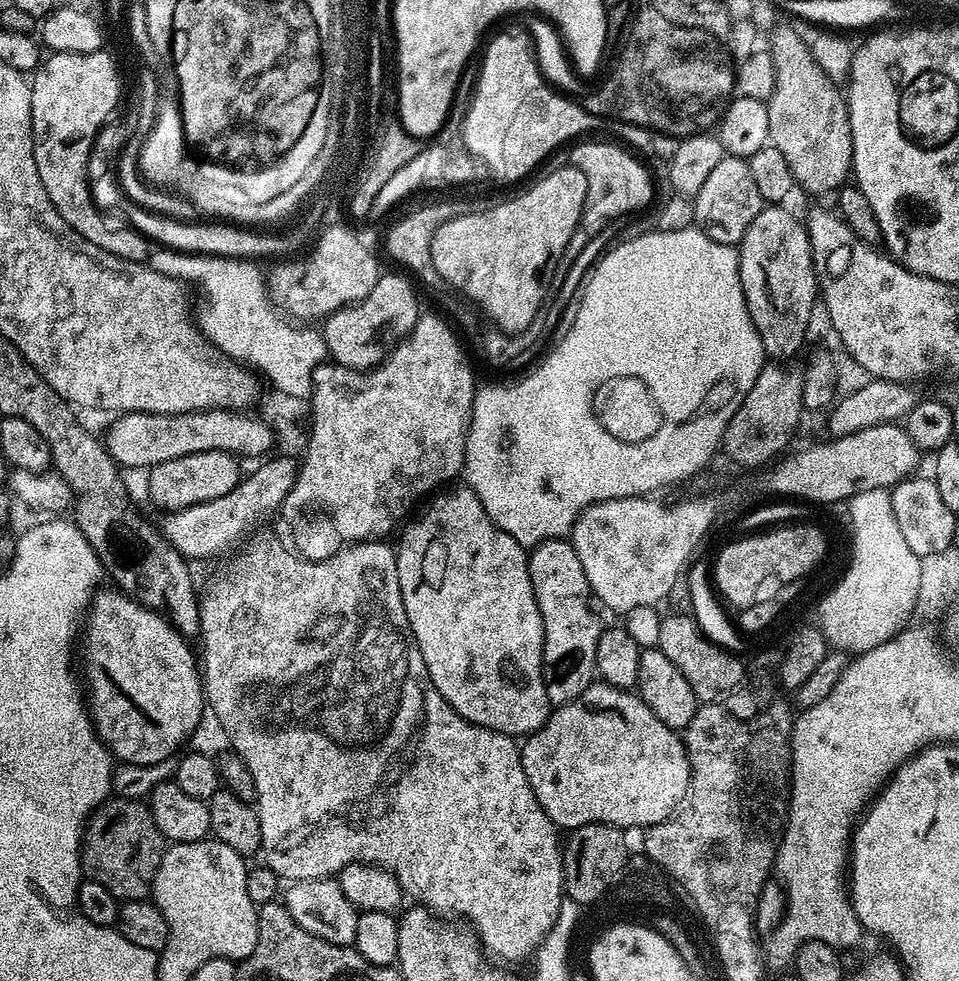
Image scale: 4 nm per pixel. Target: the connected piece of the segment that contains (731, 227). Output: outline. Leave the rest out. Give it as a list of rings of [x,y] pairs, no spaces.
[[[725,154],[722,162],[718,162],[718,166],[714,166],[714,171],[707,176],[702,190],[698,190],[694,198],[694,207],[696,209],[695,223],[701,232],[705,232],[714,242],[739,245],[750,222],[754,222],[761,208],[765,207],[762,194],[758,194],[758,186],[750,175],[747,159],[743,156]]]

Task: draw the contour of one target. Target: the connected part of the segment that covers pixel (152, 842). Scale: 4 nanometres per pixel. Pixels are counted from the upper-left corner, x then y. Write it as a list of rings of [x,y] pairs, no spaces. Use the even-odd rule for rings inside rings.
[[[109,798],[89,816],[84,826],[80,866],[87,879],[106,886],[117,902],[143,900],[152,891],[165,847],[165,838],[158,826],[154,826],[154,814],[144,800]]]

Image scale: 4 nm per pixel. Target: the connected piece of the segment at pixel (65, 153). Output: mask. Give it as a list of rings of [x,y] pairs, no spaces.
[[[107,51],[90,54],[70,54],[57,52],[49,55],[36,69],[30,80],[30,114],[32,115],[32,141],[34,142],[34,162],[38,166],[38,178],[42,186],[46,186],[46,194],[50,194],[50,202],[54,202],[54,210],[62,214],[62,218],[86,242],[94,242],[102,250],[122,258],[126,262],[143,264],[149,259],[150,241],[141,232],[131,226],[119,228],[107,220],[109,217],[97,208],[92,198],[92,184],[88,178],[88,159],[93,159],[93,144],[100,129],[107,124],[120,100],[120,72],[116,64],[107,56]]]

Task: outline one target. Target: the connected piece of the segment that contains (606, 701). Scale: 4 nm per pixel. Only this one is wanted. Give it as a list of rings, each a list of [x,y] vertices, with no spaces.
[[[593,682],[578,699],[571,700],[568,704],[553,707],[549,711],[547,722],[523,741],[520,761],[522,762],[522,770],[526,770],[530,790],[534,790],[534,798],[538,798],[538,806],[542,806],[542,810],[546,810],[548,817],[560,830],[581,828],[587,824],[612,824],[621,830],[629,830],[628,828],[647,830],[652,825],[662,822],[667,816],[672,815],[686,794],[688,779],[692,773],[681,733],[666,726],[666,722],[662,722],[662,718],[658,718],[658,714],[654,714],[654,710],[650,710],[650,706],[646,706],[646,702],[641,700],[635,691],[615,688],[603,682]]]

